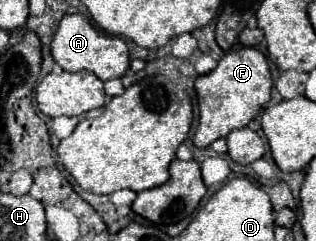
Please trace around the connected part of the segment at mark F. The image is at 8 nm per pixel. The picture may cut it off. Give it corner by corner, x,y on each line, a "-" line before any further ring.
242,47
226,52
214,71
200,75
195,80
199,120
194,145
208,147
218,137
226,137
230,131
246,127
270,101
273,87
267,58
258,49

